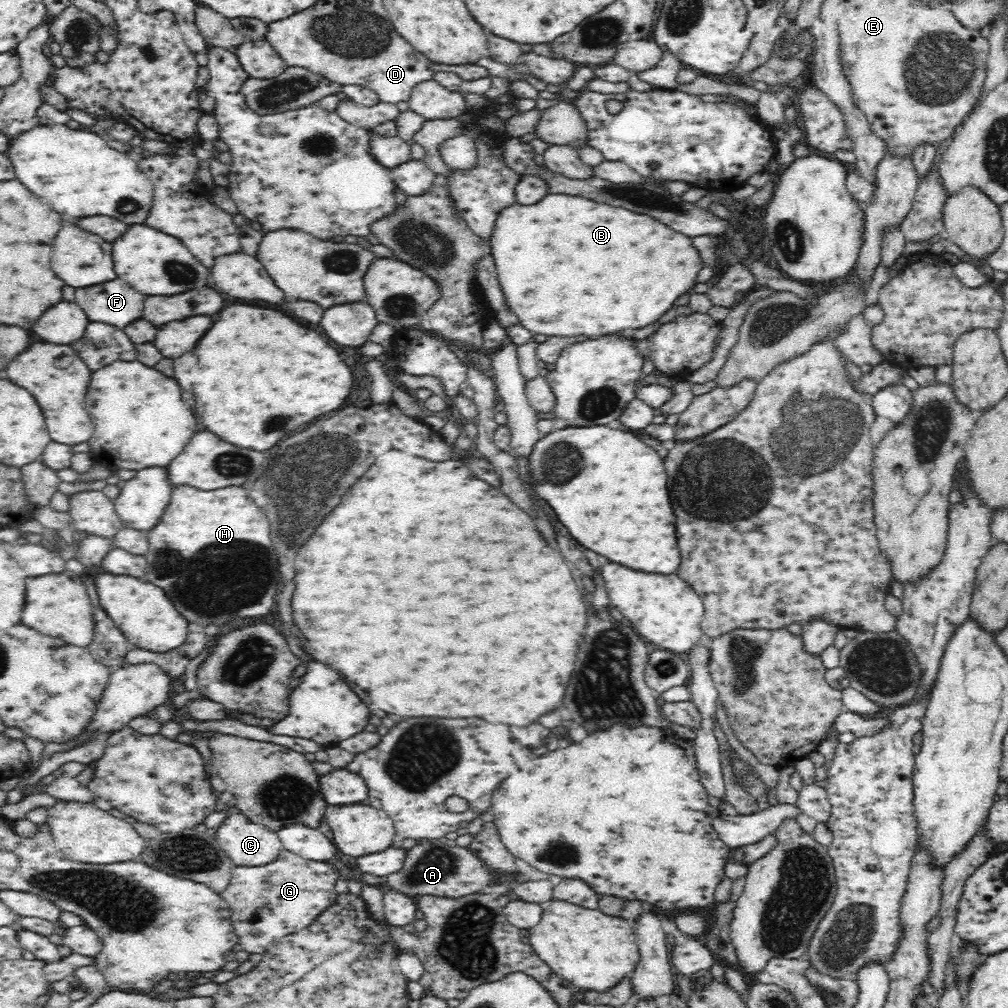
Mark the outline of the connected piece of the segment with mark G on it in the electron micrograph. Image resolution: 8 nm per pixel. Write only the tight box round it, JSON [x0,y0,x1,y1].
[222,849,342,954]

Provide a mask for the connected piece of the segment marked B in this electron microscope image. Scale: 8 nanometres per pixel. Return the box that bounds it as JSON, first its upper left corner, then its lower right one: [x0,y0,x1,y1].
[490,196,706,338]

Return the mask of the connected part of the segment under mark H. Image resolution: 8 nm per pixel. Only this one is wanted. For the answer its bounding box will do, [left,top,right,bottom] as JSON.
[144,486,282,626]

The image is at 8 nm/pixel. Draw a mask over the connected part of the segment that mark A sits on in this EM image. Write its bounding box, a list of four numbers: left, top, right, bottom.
[382,837,490,900]

